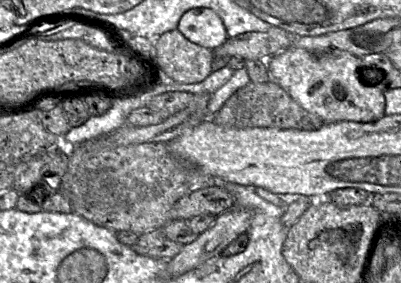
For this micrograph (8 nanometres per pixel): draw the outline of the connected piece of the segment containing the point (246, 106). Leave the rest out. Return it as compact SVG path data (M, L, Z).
M273 81L265 83L249 82L236 91L210 119L220 126L236 129L260 127L315 131L324 125L319 117L303 109L284 89Z

